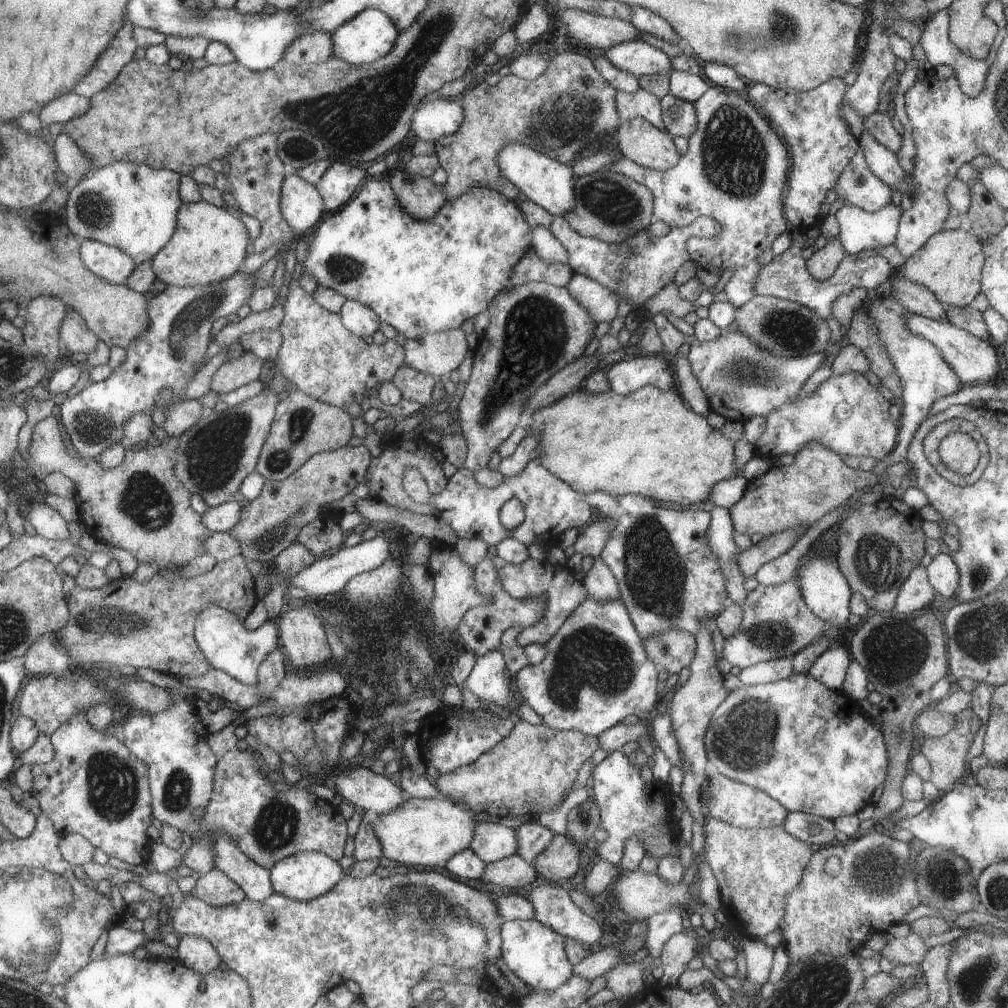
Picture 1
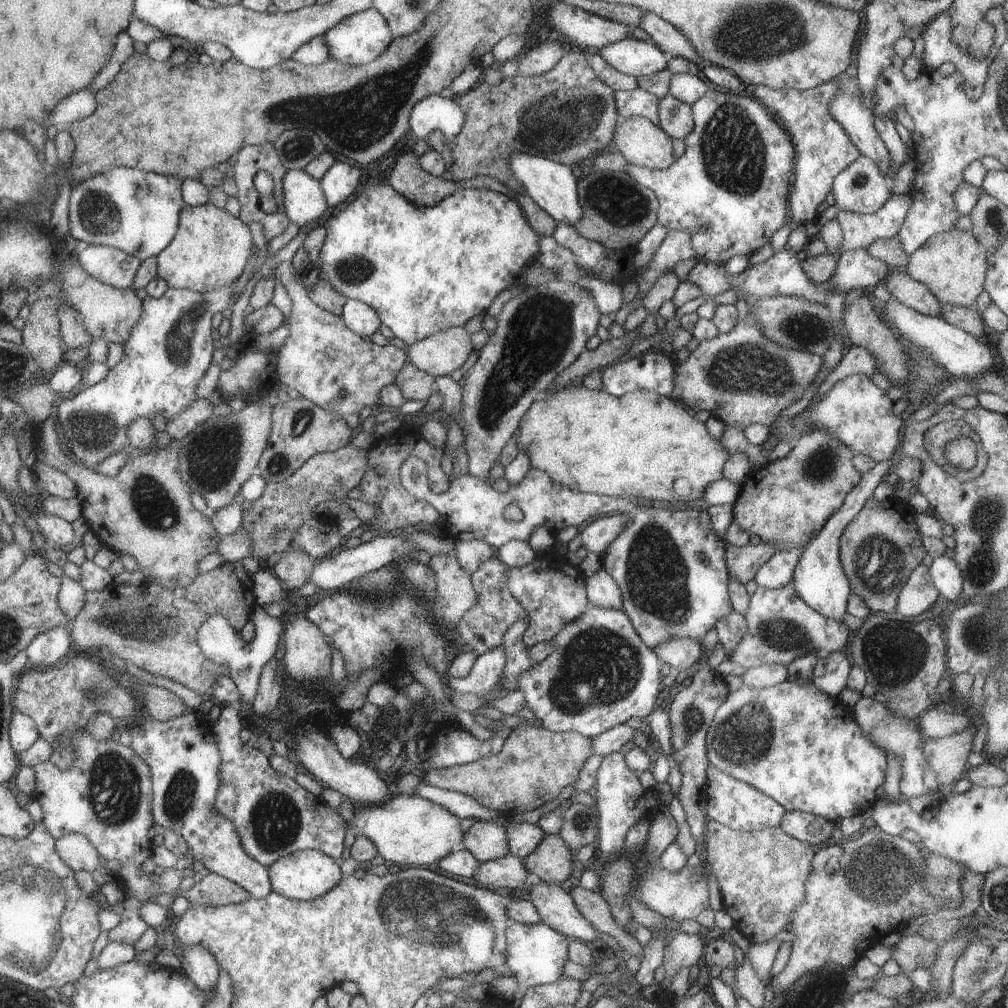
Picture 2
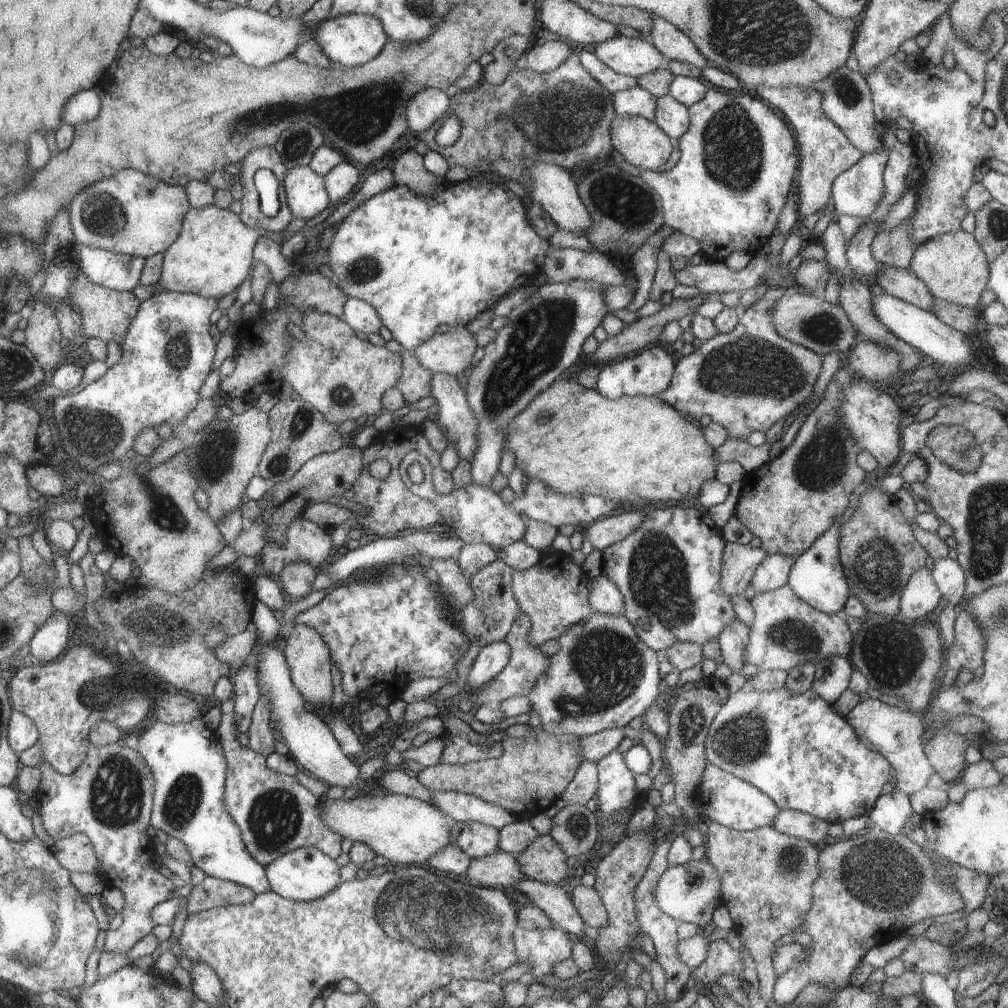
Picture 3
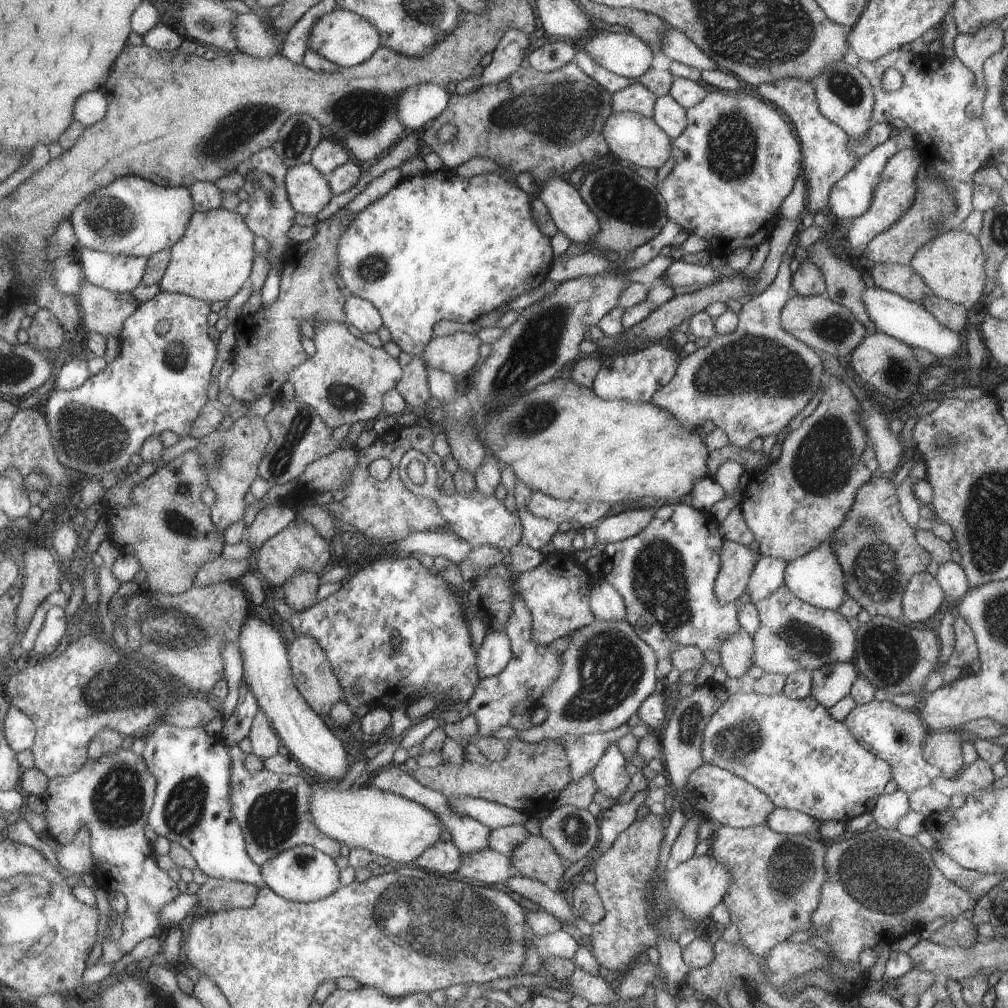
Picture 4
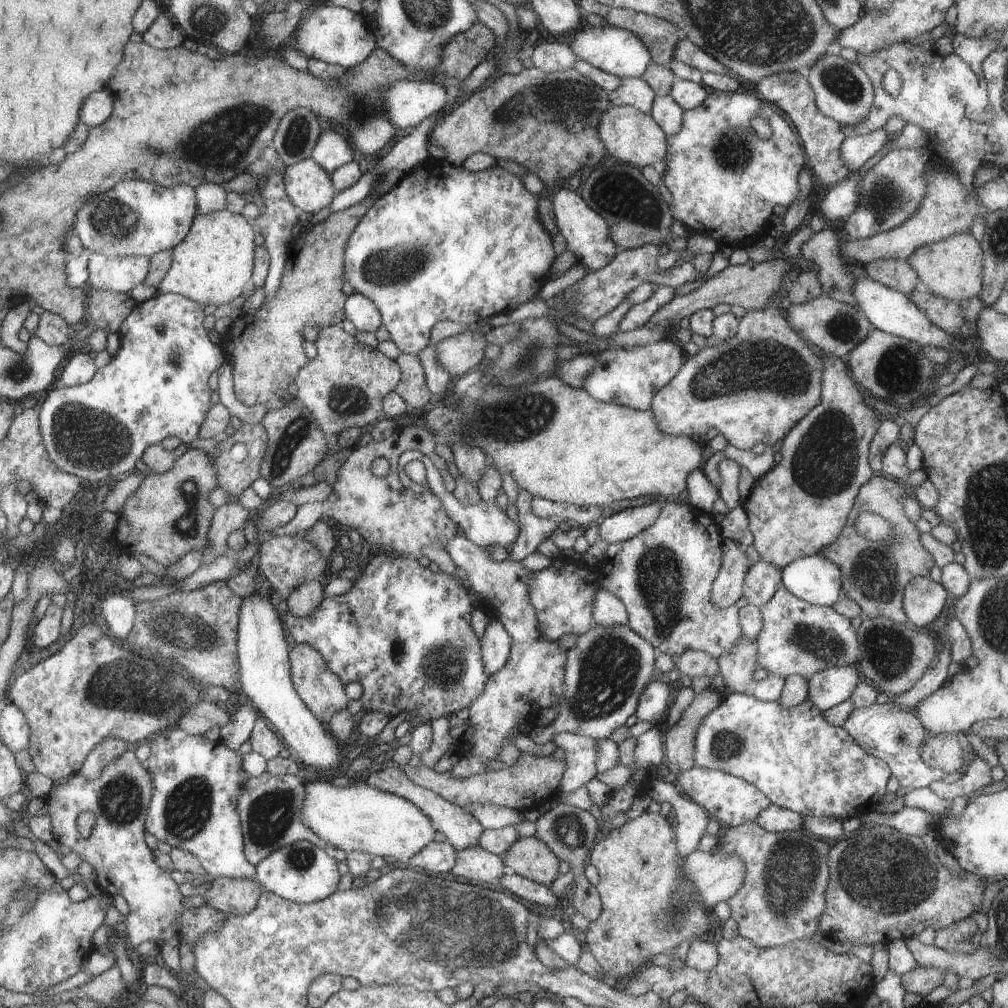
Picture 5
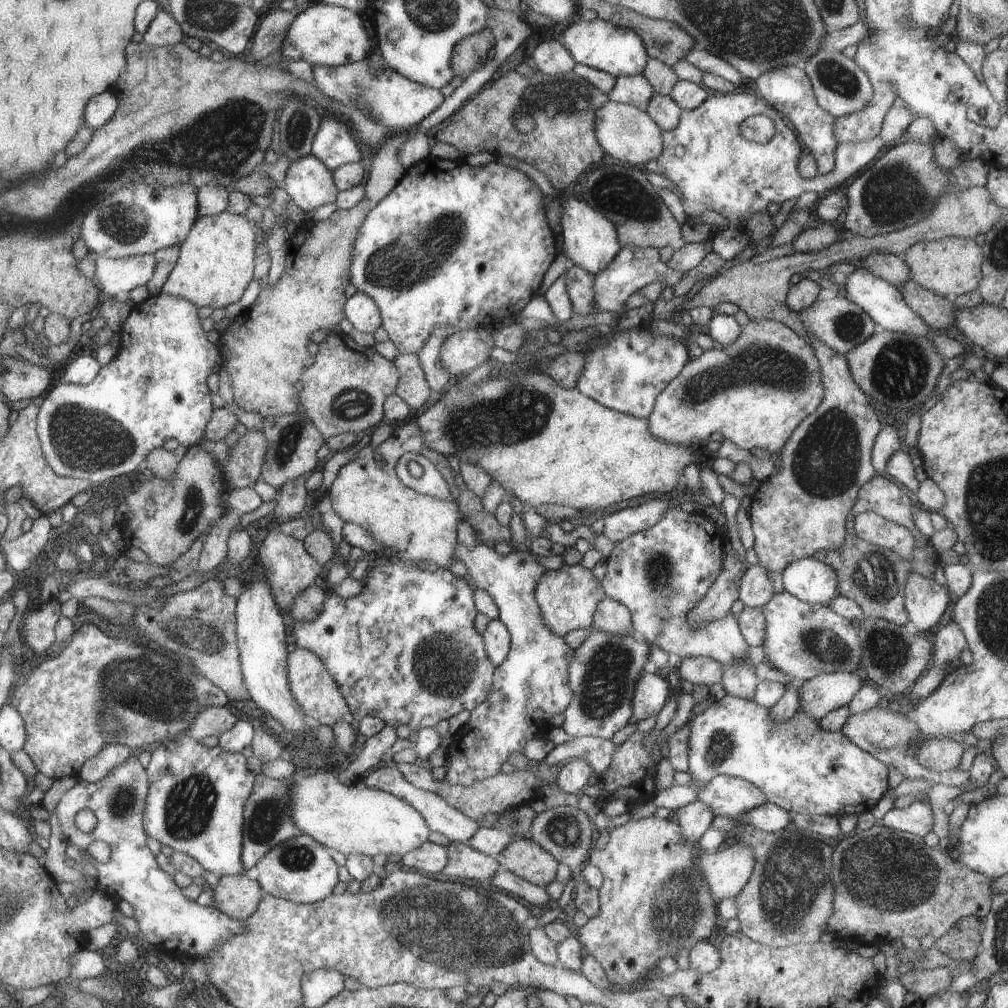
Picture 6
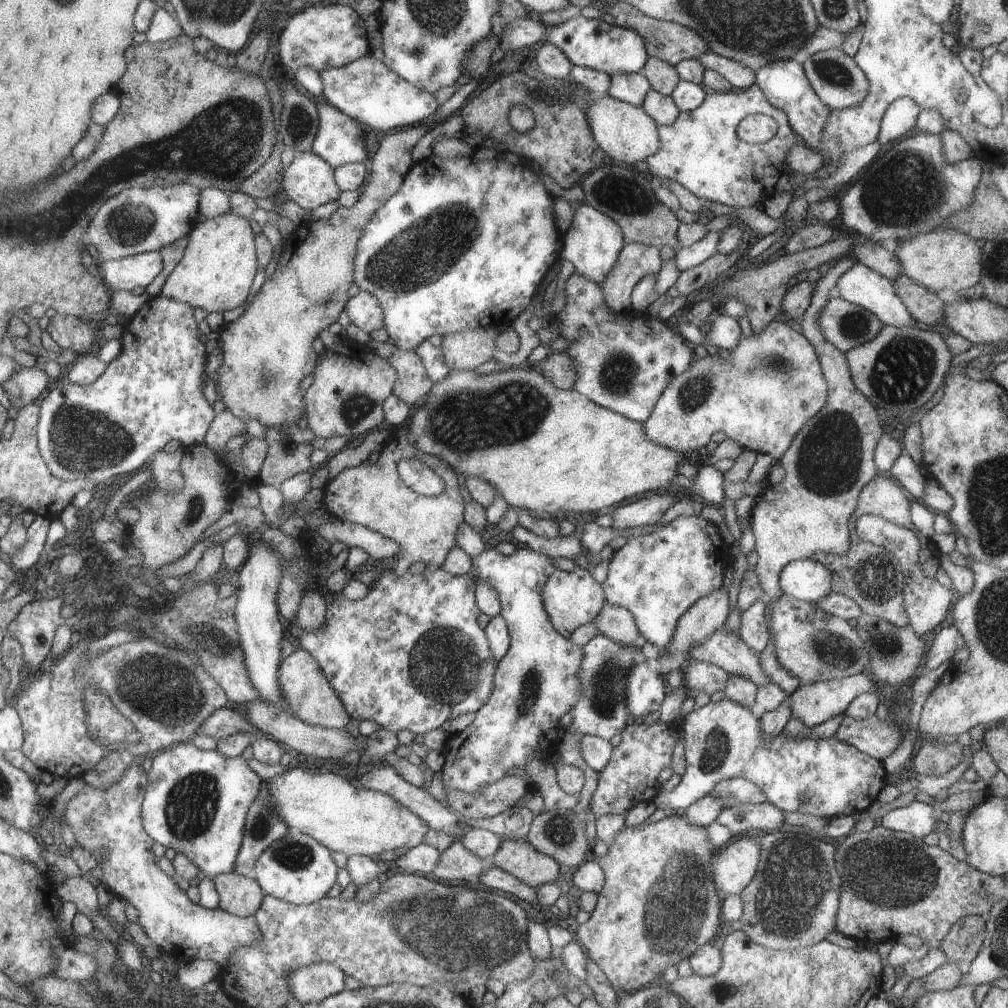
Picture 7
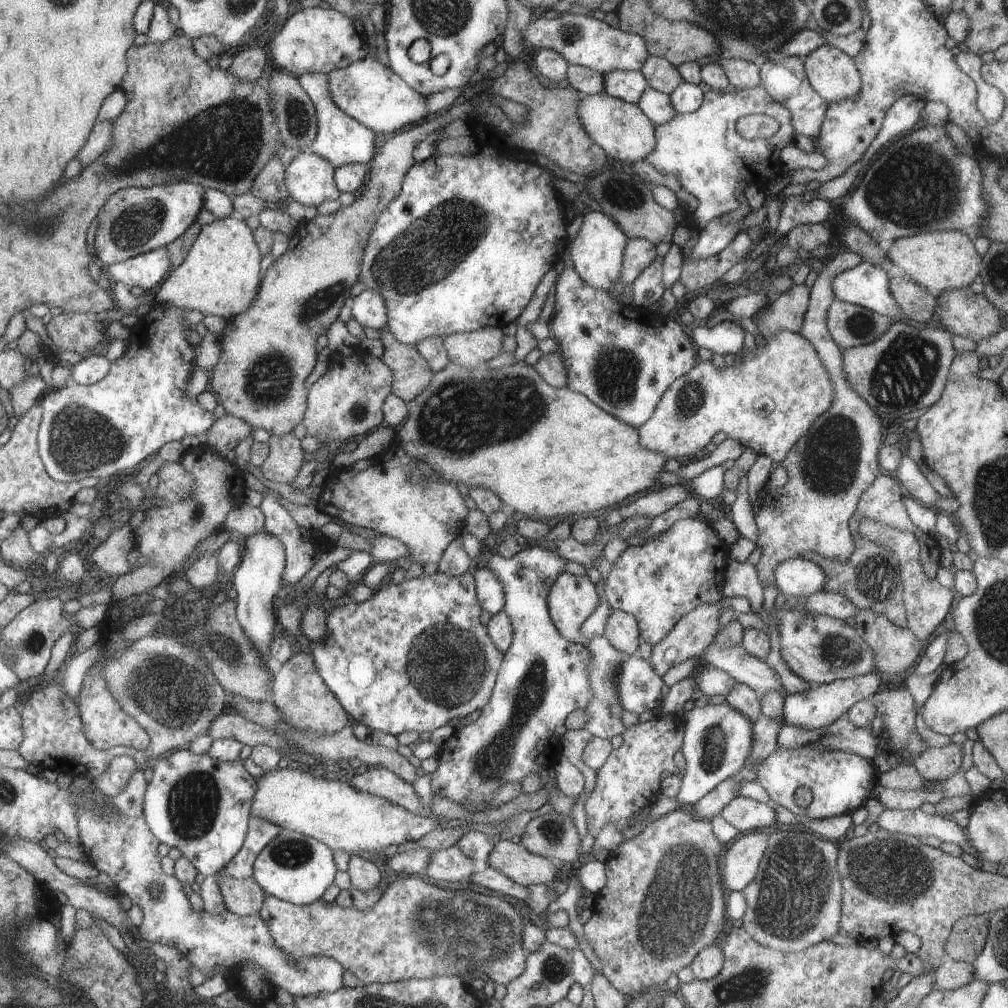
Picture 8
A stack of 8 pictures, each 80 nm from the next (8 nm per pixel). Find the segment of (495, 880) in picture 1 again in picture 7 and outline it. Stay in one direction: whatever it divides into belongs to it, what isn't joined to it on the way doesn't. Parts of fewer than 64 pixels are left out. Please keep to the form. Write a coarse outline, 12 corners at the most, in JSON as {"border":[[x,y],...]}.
{"border":[[451,844],[430,876],[448,883],[476,881],[496,867]]}

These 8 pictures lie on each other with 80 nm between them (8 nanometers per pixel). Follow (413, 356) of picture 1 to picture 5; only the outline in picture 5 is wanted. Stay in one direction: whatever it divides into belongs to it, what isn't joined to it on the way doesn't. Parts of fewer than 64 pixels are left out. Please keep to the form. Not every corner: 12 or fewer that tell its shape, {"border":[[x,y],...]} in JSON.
{"border":[[460,332],[437,344],[454,379],[484,360],[485,332]]}

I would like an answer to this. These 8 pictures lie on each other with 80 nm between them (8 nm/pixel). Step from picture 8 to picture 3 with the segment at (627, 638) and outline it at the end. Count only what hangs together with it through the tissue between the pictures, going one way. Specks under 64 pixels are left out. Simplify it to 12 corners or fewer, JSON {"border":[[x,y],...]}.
{"border":[[606,575],[589,579],[594,612],[621,617],[621,590]]}

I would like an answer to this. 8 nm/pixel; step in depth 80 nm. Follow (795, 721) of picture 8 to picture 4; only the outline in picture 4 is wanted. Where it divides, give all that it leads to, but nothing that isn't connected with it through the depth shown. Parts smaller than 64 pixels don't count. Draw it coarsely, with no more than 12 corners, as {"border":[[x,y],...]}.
{"border":[[853,663],[813,672],[812,697],[828,709],[850,694]]}

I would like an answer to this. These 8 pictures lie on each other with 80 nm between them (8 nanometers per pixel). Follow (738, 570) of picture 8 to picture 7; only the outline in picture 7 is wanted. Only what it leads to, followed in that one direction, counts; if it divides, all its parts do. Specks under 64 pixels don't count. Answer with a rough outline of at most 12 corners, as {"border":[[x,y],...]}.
{"border":[[767,604],[741,612],[740,638],[759,655],[769,644]]}

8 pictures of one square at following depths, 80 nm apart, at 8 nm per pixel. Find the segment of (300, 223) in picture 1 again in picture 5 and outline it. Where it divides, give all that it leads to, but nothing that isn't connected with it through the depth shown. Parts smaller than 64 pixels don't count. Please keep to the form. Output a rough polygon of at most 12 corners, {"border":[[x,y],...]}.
{"border":[[312,157],[286,167],[285,192],[314,214],[337,196]]}

